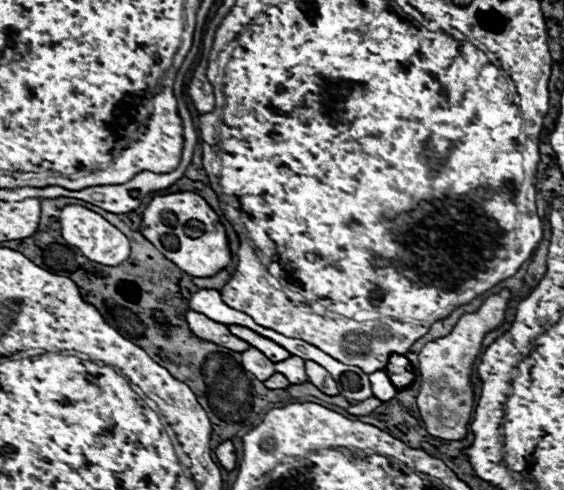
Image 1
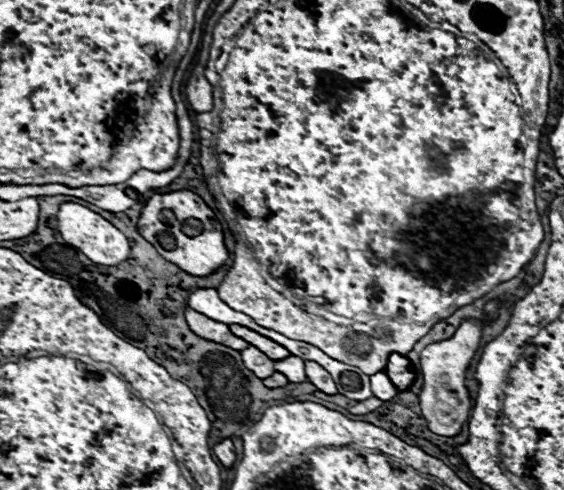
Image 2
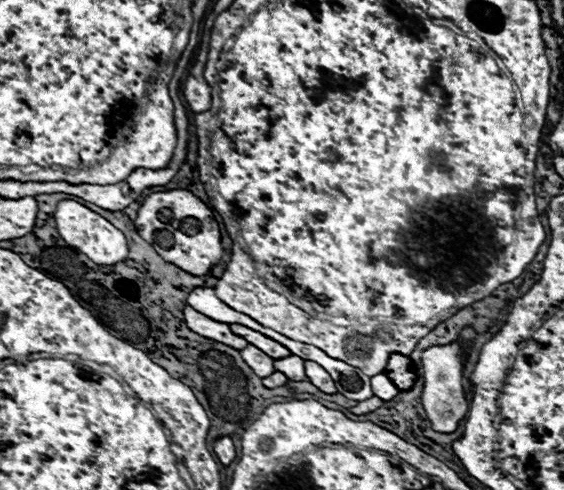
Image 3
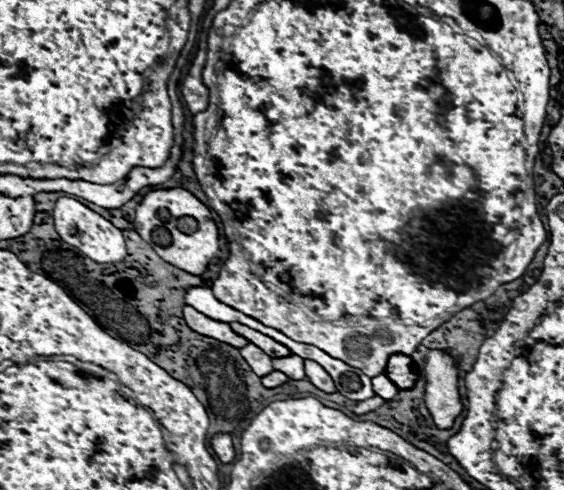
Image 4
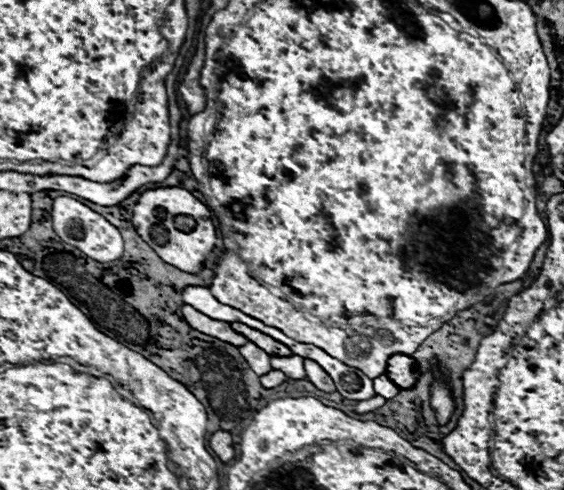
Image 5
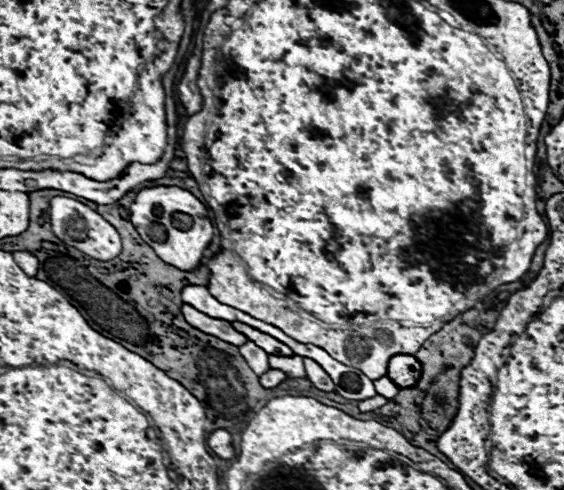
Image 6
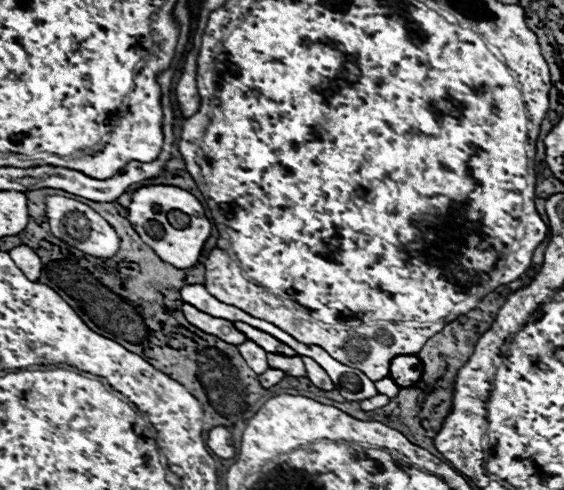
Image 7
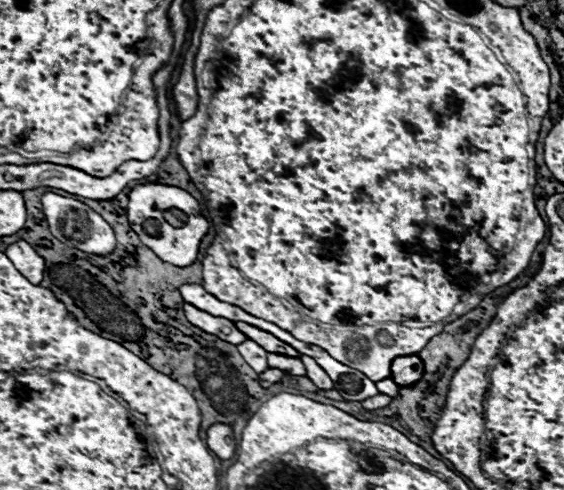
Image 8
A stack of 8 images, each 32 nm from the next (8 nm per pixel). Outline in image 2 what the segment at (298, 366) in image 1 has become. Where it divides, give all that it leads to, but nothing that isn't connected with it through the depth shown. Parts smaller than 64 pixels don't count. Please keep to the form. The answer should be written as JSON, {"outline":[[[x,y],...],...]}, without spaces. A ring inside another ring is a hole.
{"outline":[[[288,356],[284,360],[278,360],[278,362],[274,362],[274,366],[276,366],[276,372],[282,372],[290,382],[302,382],[302,380],[306,380],[304,360],[300,360],[296,356]]]}

